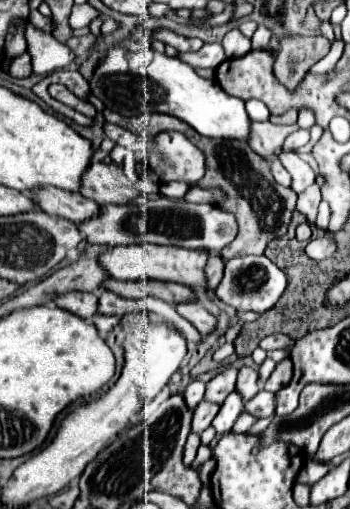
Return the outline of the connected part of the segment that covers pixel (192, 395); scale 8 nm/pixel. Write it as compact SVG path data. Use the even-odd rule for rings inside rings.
M194 379L186 391L184 391L184 401L188 407L196 407L202 399L204 399L204 391L206 391L206 383L200 379Z

